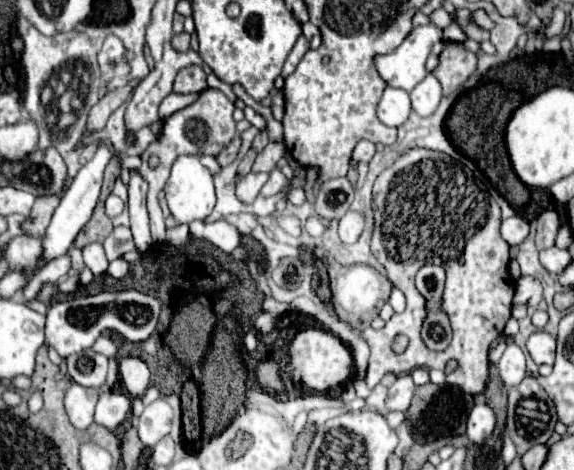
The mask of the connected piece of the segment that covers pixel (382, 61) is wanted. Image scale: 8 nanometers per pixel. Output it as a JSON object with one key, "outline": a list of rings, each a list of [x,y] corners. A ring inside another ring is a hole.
{"outline":[[[435,24],[413,28],[397,50],[375,56],[375,68],[379,76],[387,82],[387,86],[411,92],[427,76],[425,60],[433,42],[441,38],[443,30]]]}

